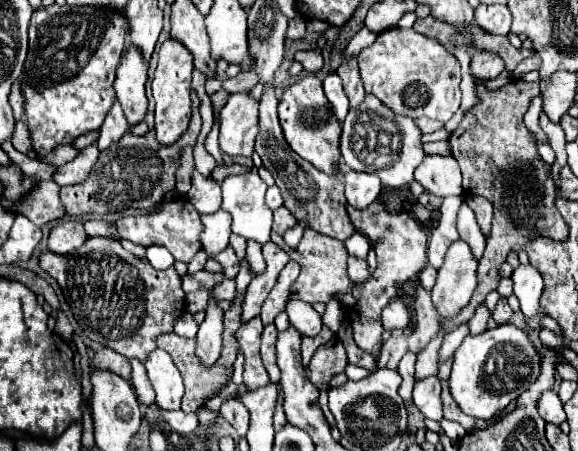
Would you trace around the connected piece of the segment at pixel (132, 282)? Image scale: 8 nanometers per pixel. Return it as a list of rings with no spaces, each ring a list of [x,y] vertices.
[[[88,237],[86,243],[70,255],[44,251],[40,253],[40,267],[58,281],[82,333],[90,341],[110,347],[128,359],[138,357],[144,361],[148,353],[156,349],[156,337],[170,333],[174,321],[186,311],[180,275],[174,267],[156,271],[146,259],[134,257],[120,241],[108,237]]]

